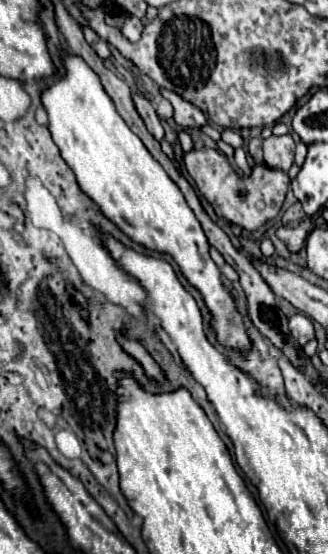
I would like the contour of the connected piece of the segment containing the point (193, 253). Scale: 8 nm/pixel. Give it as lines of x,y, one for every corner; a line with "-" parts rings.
64,49
60,61
66,75
42,91
42,105
48,113
52,139
64,161
72,167
80,189
92,197
102,213
132,241
172,255
184,277
202,293
212,311
218,341
224,347
248,349
250,341
234,307
234,299
224,287
216,263
208,255
208,239
192,209
186,205
184,195
166,175
162,165
148,153
140,137
130,131
124,119
120,119
112,99
108,99
108,93
100,87
100,77
84,63
84,59
76,59
76,55

